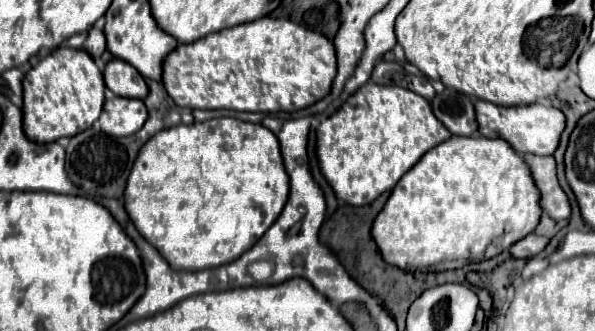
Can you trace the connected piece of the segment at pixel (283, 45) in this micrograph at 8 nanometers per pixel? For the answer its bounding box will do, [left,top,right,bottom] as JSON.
[163,17,337,113]

